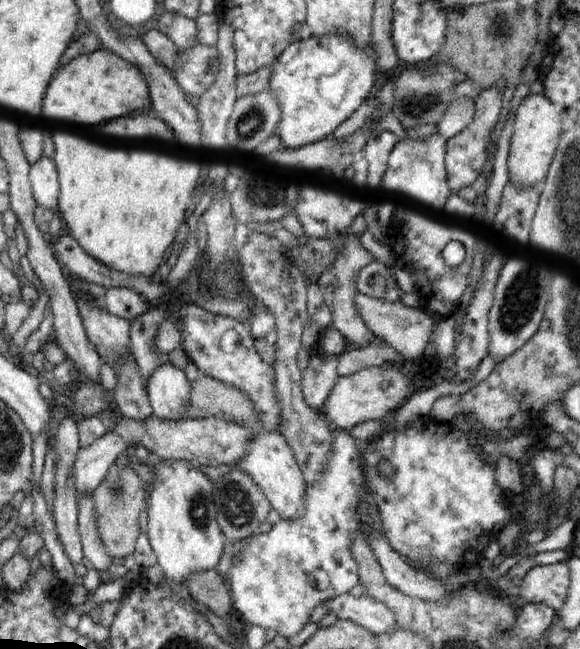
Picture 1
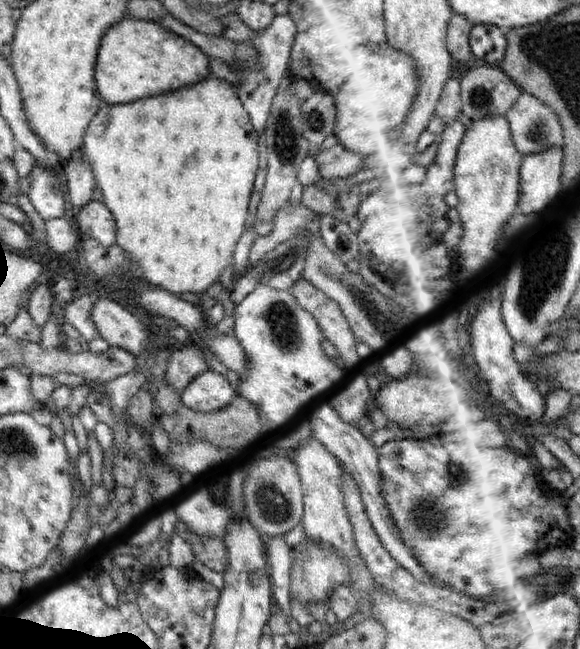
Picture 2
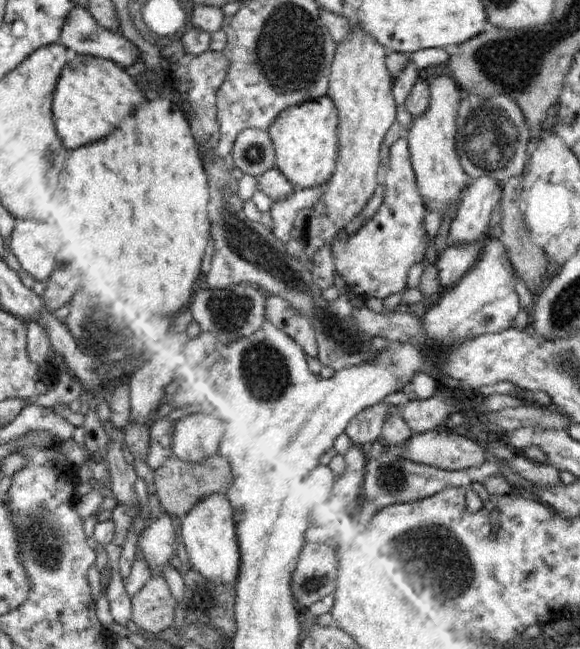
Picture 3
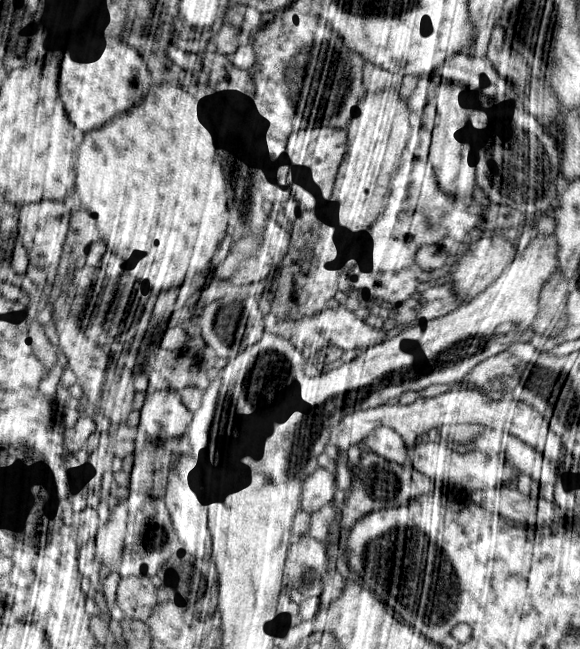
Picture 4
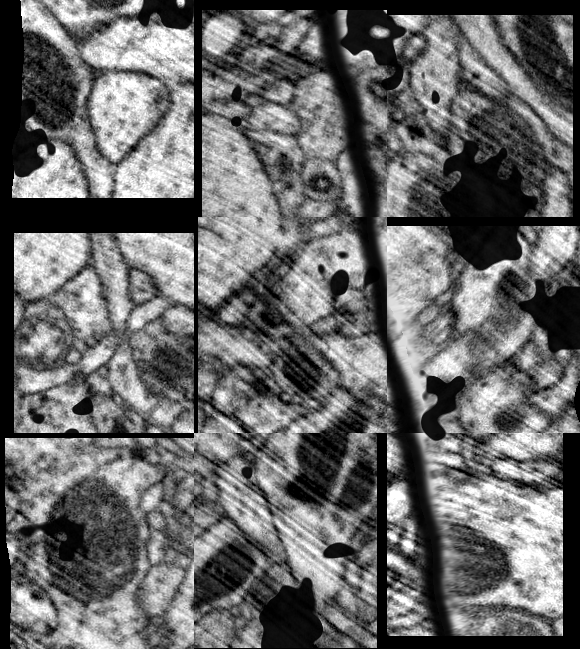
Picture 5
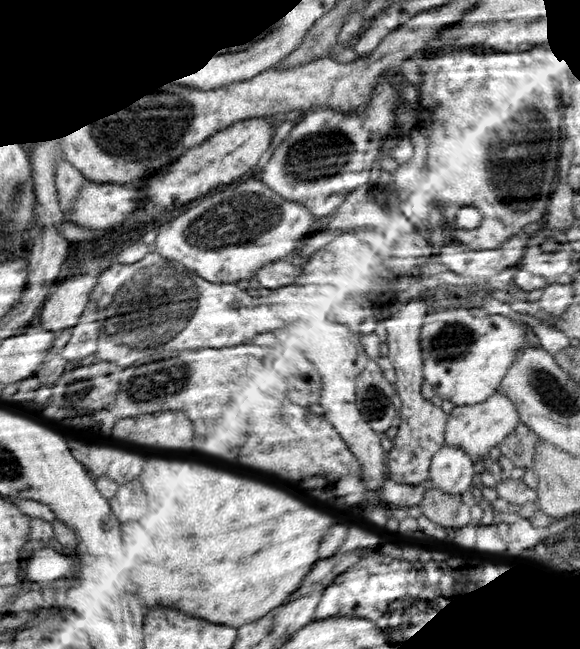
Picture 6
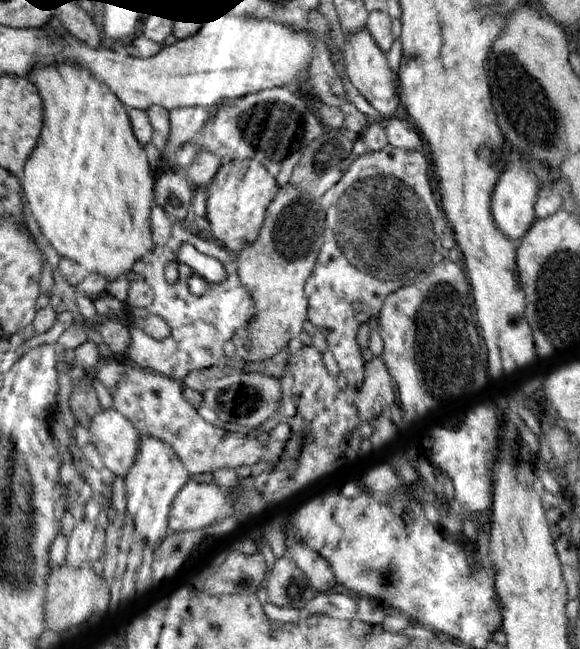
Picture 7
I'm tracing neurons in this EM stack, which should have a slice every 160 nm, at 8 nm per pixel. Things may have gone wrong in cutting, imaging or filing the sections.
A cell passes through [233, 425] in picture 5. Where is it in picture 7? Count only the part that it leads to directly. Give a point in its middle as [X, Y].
[116, 439]

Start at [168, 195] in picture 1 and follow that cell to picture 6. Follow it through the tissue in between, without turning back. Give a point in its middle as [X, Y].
[241, 543]

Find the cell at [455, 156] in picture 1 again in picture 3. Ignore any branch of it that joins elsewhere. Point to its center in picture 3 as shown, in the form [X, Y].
[473, 216]

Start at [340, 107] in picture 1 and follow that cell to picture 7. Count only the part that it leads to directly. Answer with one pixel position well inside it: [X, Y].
[236, 199]

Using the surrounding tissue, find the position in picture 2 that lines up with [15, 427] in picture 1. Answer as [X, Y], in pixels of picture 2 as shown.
[58, 454]

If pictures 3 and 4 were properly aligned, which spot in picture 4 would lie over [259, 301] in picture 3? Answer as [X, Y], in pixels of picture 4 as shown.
[264, 302]

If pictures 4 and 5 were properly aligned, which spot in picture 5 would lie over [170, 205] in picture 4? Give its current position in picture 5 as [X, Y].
[216, 233]

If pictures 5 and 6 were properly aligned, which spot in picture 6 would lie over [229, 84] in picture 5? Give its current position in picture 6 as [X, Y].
[103, 549]

